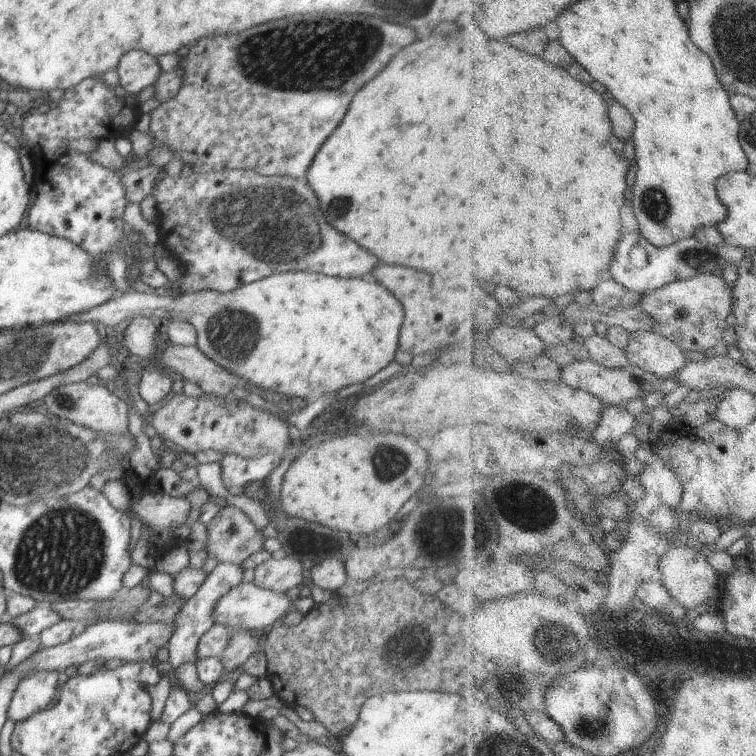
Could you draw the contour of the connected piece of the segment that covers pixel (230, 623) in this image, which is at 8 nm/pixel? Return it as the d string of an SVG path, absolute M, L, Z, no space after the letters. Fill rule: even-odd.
M242 582L235 586L232 590L222 595L218 602L214 602L214 624L222 624L222 626L231 629L250 630L251 633L261 632L266 626L276 623L276 620L283 619L286 612L298 610L303 615L317 606L312 597L290 598L287 593L272 592L272 590L264 590L258 588L253 582Z

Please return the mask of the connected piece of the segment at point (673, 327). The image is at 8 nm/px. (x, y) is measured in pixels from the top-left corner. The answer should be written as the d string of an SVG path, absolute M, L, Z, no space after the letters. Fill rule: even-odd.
M706 273L685 281L672 282L651 291L637 308L654 318L656 333L670 338L686 352L704 352L712 355L716 354L724 343L734 301L735 290L722 275Z

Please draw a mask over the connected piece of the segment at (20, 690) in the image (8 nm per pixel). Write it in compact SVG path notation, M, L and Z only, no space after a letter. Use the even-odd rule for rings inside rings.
M32 672L24 676L12 696L7 718L17 723L48 708L58 693L59 672Z

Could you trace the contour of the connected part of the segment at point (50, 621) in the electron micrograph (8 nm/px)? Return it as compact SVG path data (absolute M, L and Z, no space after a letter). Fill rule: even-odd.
M40 603L35 609L16 617L8 617L24 638L35 638L43 629L54 626L59 620L58 612L52 610L52 603Z

